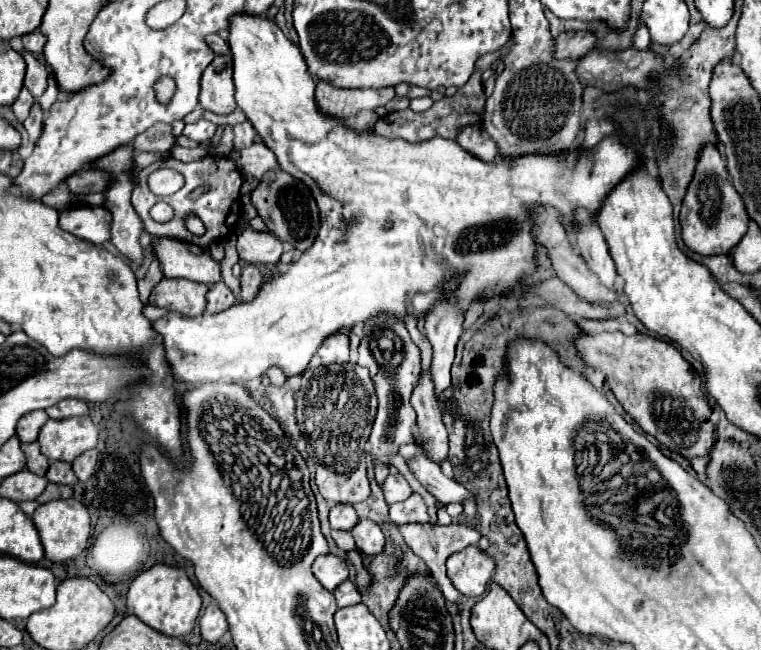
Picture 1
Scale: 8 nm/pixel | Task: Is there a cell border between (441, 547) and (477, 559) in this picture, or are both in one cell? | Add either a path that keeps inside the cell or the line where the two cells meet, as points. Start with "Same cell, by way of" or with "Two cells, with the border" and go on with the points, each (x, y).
Two cells, with the border (461, 595), (448, 578), (445, 565), (446, 560), (454, 552), (459, 552), (468, 546), (478, 545)

